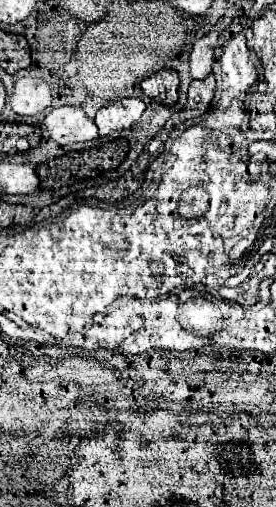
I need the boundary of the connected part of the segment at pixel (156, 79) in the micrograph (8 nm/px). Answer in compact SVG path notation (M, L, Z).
M161 69L161 71L155 71L151 77L147 77L141 83L141 89L151 99L163 105L173 105L177 103L181 93L181 79L173 69Z

